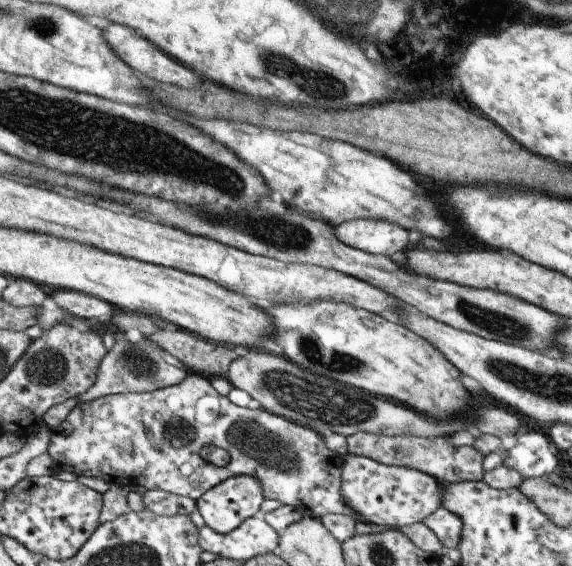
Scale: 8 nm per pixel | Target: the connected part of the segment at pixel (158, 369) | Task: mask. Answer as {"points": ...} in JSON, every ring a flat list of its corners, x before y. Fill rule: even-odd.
{"points":[[122,331,114,335,116,336,116,343,101,363,95,386,89,389,87,393,80,394,77,397,78,404,109,395,118,395,119,393,150,393,181,384,187,378,187,372,177,368,177,366,171,366,163,358,165,349,159,348,158,342,149,339,147,335,138,343,127,340]]}

